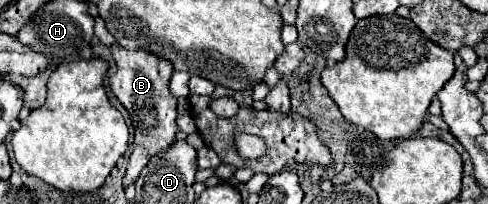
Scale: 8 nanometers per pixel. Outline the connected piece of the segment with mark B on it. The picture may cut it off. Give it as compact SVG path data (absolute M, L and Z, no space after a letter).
M117 43L111 45L109 49L111 49L111 55L117 63L117 71L109 79L109 87L111 87L113 95L129 111L129 115L133 119L133 129L135 129L135 141L133 141L135 147L133 147L133 153L129 157L129 165L127 165L125 177L123 177L123 185L129 185L139 177L139 173L147 165L149 157L153 157L161 149L167 149L175 141L175 135L177 135L177 125L175 125L177 97L169 89L173 65L169 59L159 57L155 53L149 53L145 49L131 51L131 49L125 49Z

